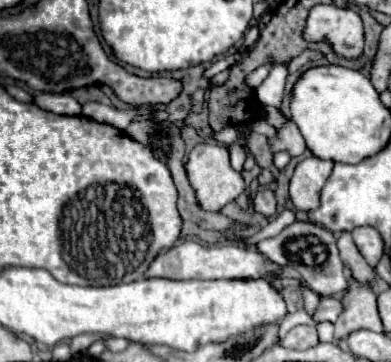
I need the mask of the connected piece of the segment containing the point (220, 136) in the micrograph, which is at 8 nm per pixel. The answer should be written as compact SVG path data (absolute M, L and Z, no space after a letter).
M224 126L220 132L212 132L210 138L218 140L218 142L234 142L236 140L236 130L232 126Z

